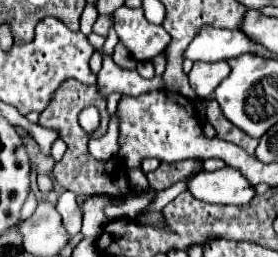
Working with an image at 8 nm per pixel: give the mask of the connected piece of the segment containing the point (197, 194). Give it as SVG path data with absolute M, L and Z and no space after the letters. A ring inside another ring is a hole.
M223 167L219 171L207 173L201 171L197 177L189 181L189 191L195 199L205 203L227 203L227 205L245 205L257 193L253 185L241 175L239 169ZM223 199L223 201L217 201Z

